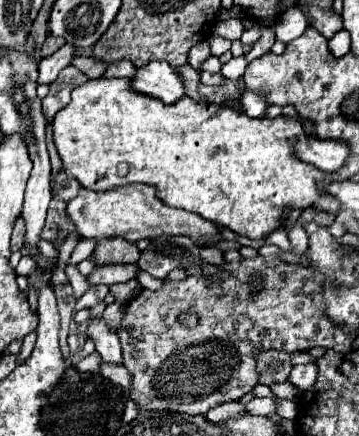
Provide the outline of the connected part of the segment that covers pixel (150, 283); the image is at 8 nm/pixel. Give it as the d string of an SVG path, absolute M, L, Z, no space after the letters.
M139 272L137 280L139 280L147 290L159 290L159 288L163 288L163 280L157 280L157 278L153 278L153 276L147 274L147 272Z

